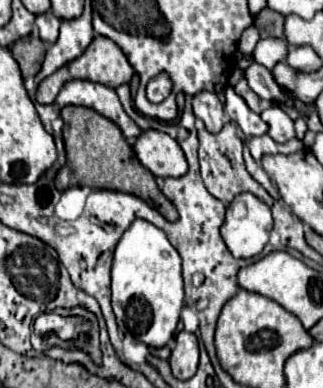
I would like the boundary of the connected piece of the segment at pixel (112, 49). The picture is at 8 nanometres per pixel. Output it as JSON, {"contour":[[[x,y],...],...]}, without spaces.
{"contour":[[[95,36],[93,42],[87,46],[87,50],[85,50],[79,58],[75,58],[75,60],[69,62],[69,64],[65,64],[63,68],[59,68],[55,74],[47,76],[47,78],[39,84],[39,88],[37,88],[37,96],[35,96],[37,102],[39,102],[39,104],[53,104],[53,102],[55,102],[55,96],[57,96],[59,90],[61,90],[61,86],[63,86],[65,82],[69,82],[69,80],[75,80],[75,78],[89,80],[89,82],[99,82],[99,84],[105,84],[105,86],[109,86],[109,88],[117,88],[117,86],[127,84],[127,82],[131,80],[129,86],[133,98],[139,87],[139,76],[137,74],[133,75],[133,68],[131,68],[131,64],[127,62],[125,54],[121,52],[121,48],[119,48],[113,40],[109,40],[109,38],[105,38],[105,36]]]}

